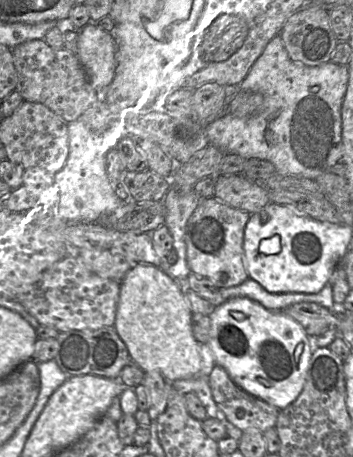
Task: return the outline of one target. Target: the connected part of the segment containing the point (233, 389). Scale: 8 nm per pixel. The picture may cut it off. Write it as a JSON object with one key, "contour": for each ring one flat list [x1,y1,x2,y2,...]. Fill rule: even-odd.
{"contour":[[218,364,209,374,209,385,218,408,227,421,240,431,254,428,264,433,272,427,276,428,281,410,245,392]]}

